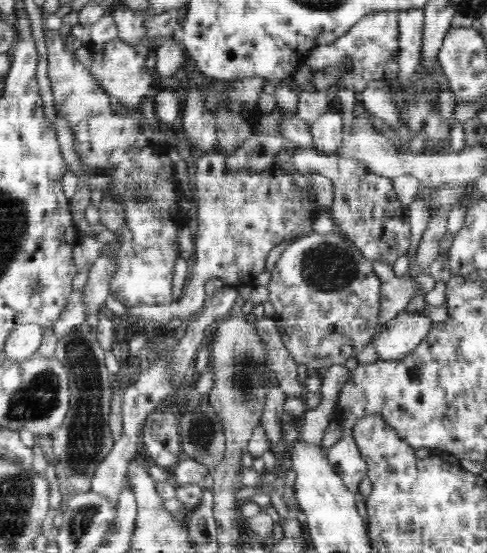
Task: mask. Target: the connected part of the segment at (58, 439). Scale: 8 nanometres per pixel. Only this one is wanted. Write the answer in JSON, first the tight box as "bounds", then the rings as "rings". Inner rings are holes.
{"bounds":[50,322,114,503],"rings":[[[86,322],[63,336],[57,342],[54,354],[67,370],[71,390],[67,417],[59,425],[59,429],[50,435],[56,457],[55,474],[63,496],[62,502],[69,503],[77,495],[91,490],[92,477],[97,466],[113,447],[114,439],[108,424],[113,374],[105,366],[104,350],[97,342],[96,330]]]}

